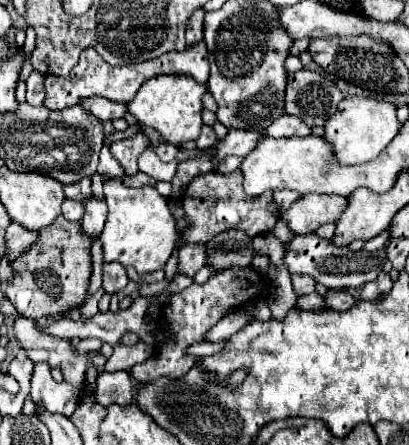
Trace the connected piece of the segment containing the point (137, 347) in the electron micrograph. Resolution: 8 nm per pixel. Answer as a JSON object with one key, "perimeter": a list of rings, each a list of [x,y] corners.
{"perimeter":[[[138,342],[134,346],[114,346],[114,352],[110,360],[106,362],[106,372],[116,372],[116,370],[130,370],[134,364],[142,364],[148,358],[152,358],[152,346]]]}

